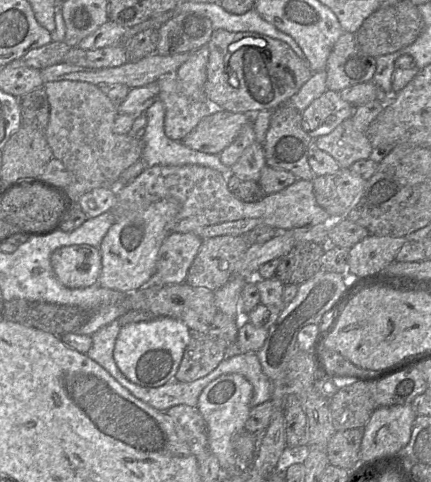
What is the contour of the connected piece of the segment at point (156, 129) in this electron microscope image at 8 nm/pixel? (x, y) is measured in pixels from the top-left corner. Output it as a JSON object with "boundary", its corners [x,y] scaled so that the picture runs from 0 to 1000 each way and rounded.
{"boundary":[[[364,207],[339,230],[341,257],[329,282],[327,332],[341,346],[360,342],[425,344],[462,342],[510,357],[522,355],[506,322],[443,309],[422,293],[392,288],[381,274],[383,220]]]}

